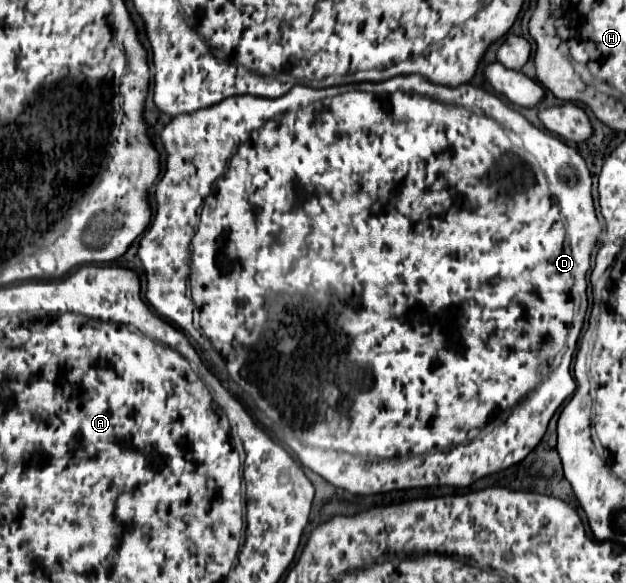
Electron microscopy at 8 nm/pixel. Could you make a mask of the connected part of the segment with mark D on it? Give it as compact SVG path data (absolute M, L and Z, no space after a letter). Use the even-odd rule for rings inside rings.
M400 75L376 83L374 89L372 85L374 83L364 87L352 85L330 89L294 85L278 99L258 99L250 95L230 97L210 109L198 109L174 117L162 131L162 143L168 157L166 173L154 187L158 209L152 225L142 235L138 249L148 279L146 299L164 319L176 323L196 339L210 365L214 365L214 347L230 377L226 381L232 383L236 395L244 401L256 421L260 423L262 405L268 403L264 427L294 449L304 467L312 469L334 487L354 495L376 495L434 485L468 487L486 475L520 463L540 443L552 415L576 389L571 363L588 305L587 280L584 277L591 269L592 251L602 235L602 225L596 217L590 193L590 171L576 149L568 147L556 135L528 123L520 112L483 87L466 83L452 89L430 83L422 75ZM538 165L546 179L538 171ZM196 229L202 231L202 255L192 255L190 251L190 239ZM188 277L192 299L186 295ZM200 297L202 303L196 303ZM194 307L200 311L200 331L192 323ZM570 331L574 335L574 345L568 345L560 365L552 369L554 357L566 347ZM284 373L290 379L308 375L308 389L290 387L284 393Z

